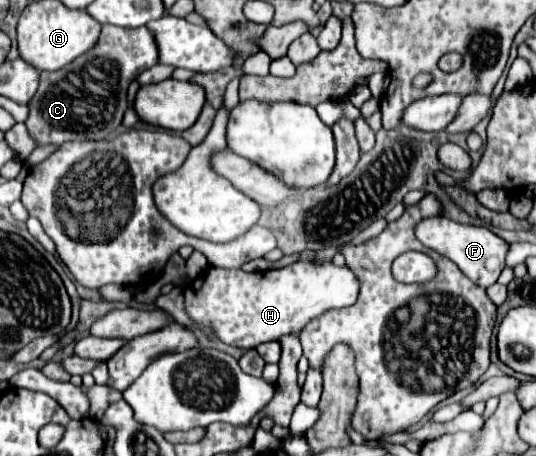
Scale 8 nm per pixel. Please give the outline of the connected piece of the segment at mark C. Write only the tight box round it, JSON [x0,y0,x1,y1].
[26,25,158,145]

